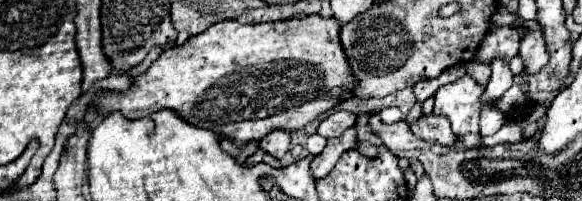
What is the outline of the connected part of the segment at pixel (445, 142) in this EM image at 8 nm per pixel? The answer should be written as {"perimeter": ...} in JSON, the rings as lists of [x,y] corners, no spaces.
{"perimeter":[[[422,114],[414,124],[410,124],[410,130],[428,142],[436,142],[442,146],[454,146],[456,136],[450,130],[448,118],[438,116],[438,114]]]}

